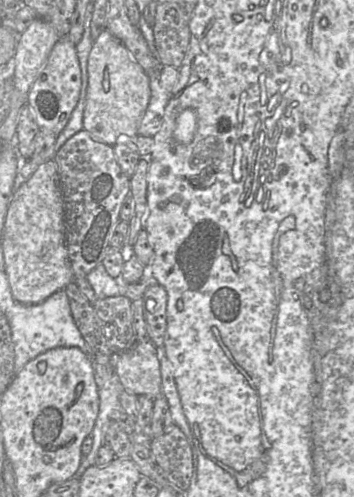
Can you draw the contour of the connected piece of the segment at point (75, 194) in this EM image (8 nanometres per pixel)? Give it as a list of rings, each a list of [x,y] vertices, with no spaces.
[[[85,129],[69,138],[57,151],[54,161],[57,164],[60,187],[64,200],[64,229],[68,257],[74,277],[84,277],[102,264],[110,247],[110,240],[120,222],[120,209],[125,197],[130,194],[130,177],[117,163],[113,146],[94,139]]]

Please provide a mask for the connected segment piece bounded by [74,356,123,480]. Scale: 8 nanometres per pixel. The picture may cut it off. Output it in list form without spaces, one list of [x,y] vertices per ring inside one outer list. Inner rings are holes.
[[[114,359],[110,364],[93,363],[94,377],[99,395],[99,412],[90,433],[93,438],[92,449],[89,454],[83,456],[80,466],[74,477],[79,479],[82,477],[85,470],[95,465],[95,459],[99,448],[103,445],[104,433],[110,422],[113,421],[114,412],[118,411],[119,396],[122,392],[122,384],[114,370]]]

